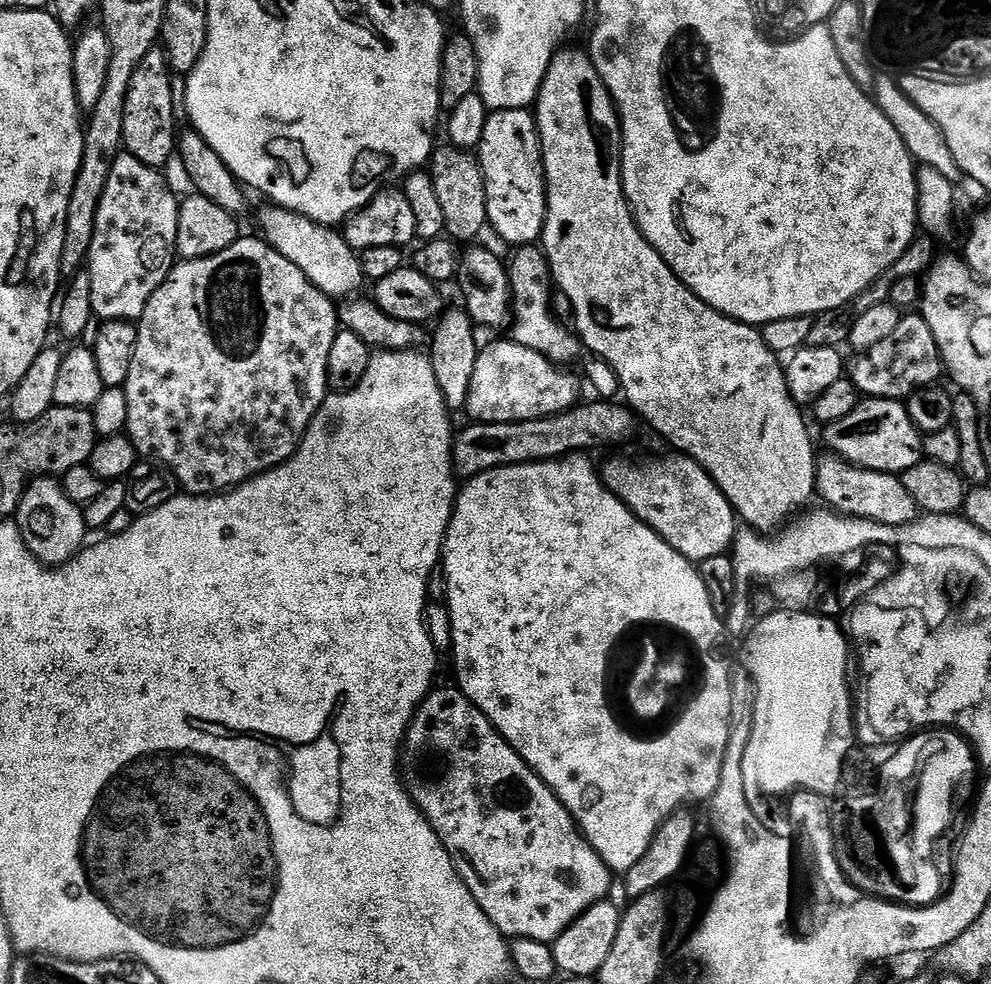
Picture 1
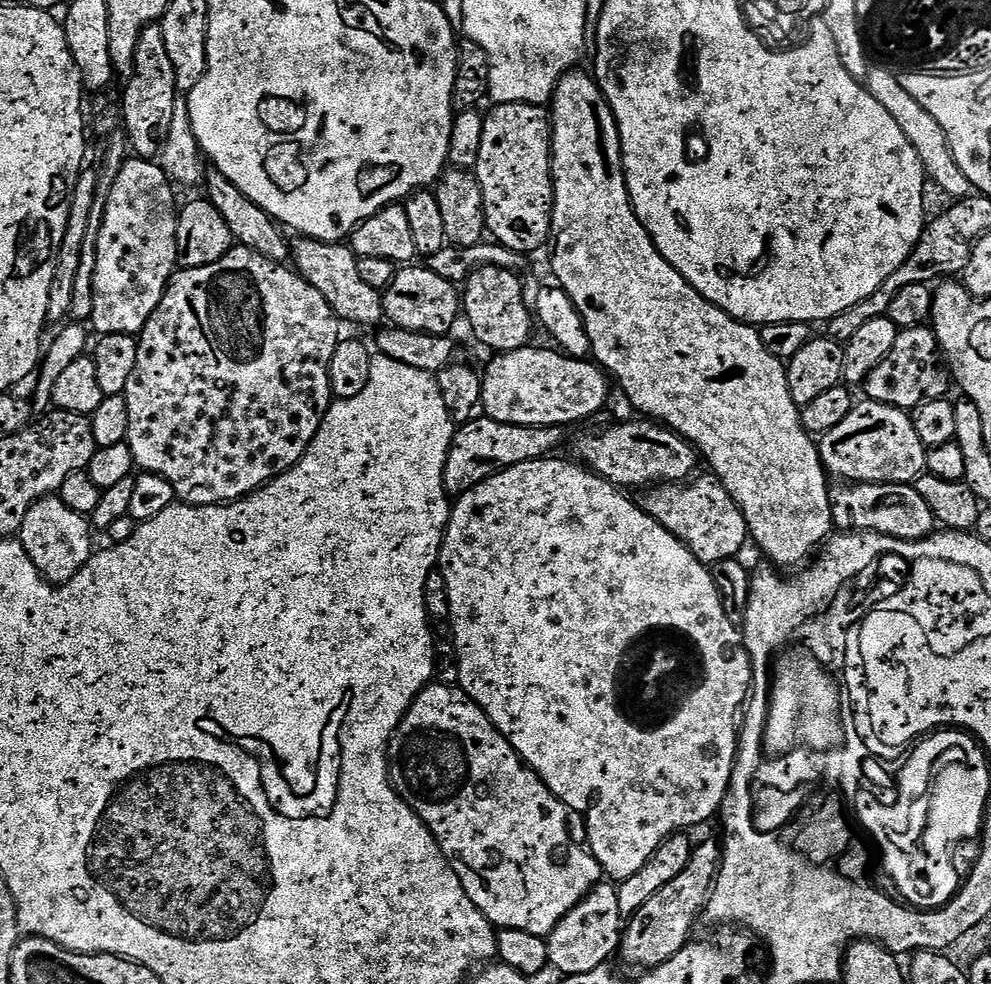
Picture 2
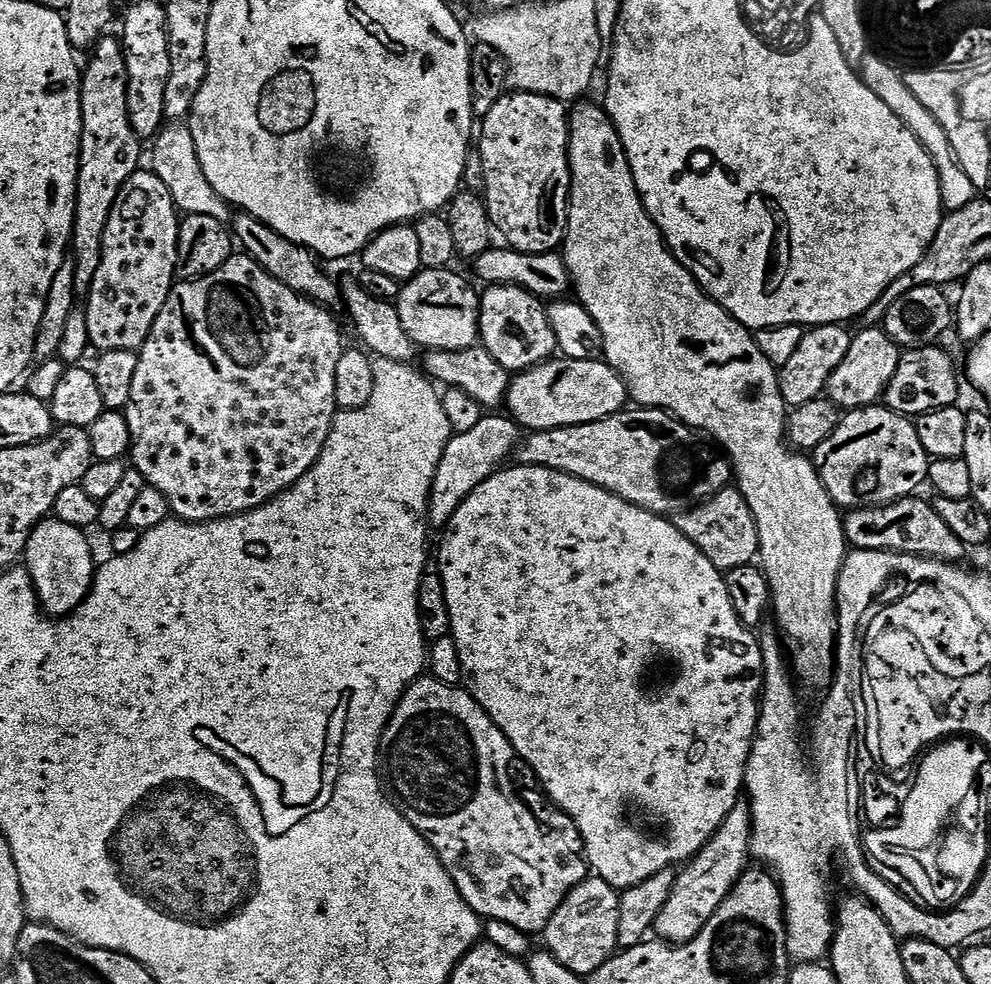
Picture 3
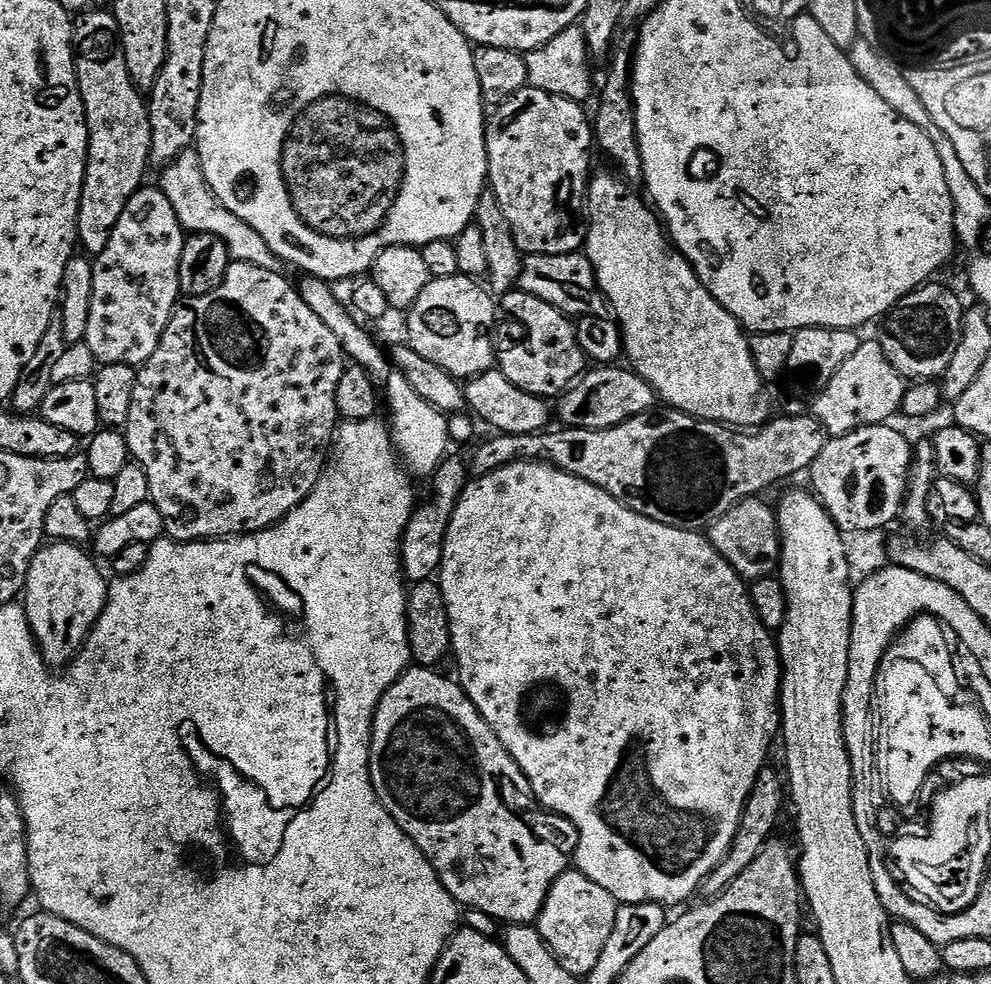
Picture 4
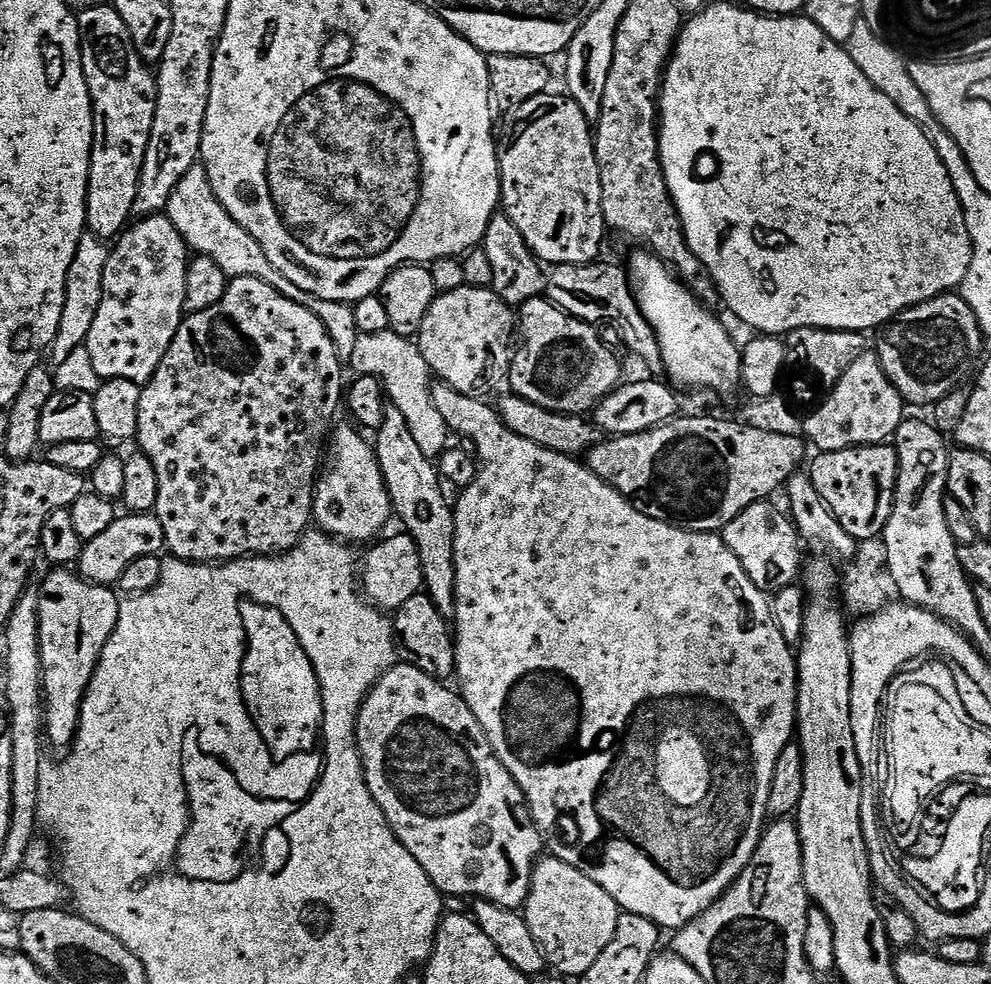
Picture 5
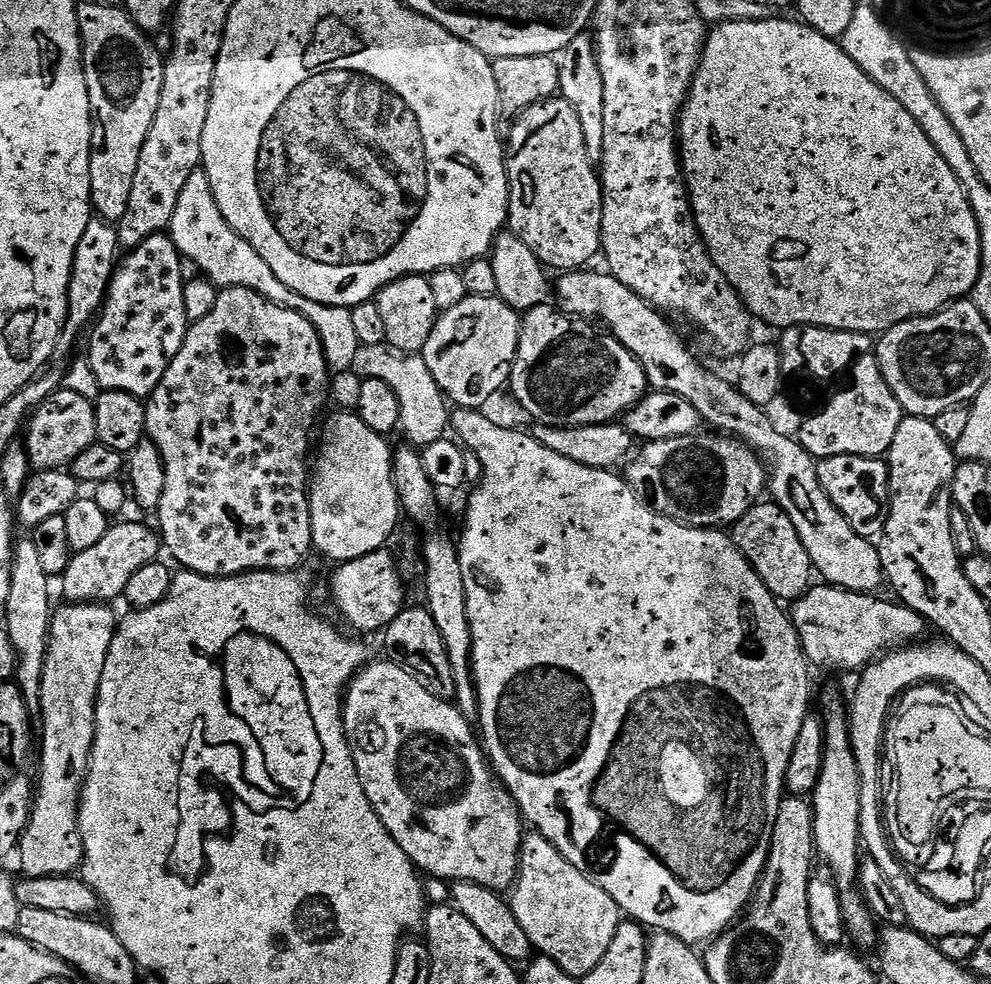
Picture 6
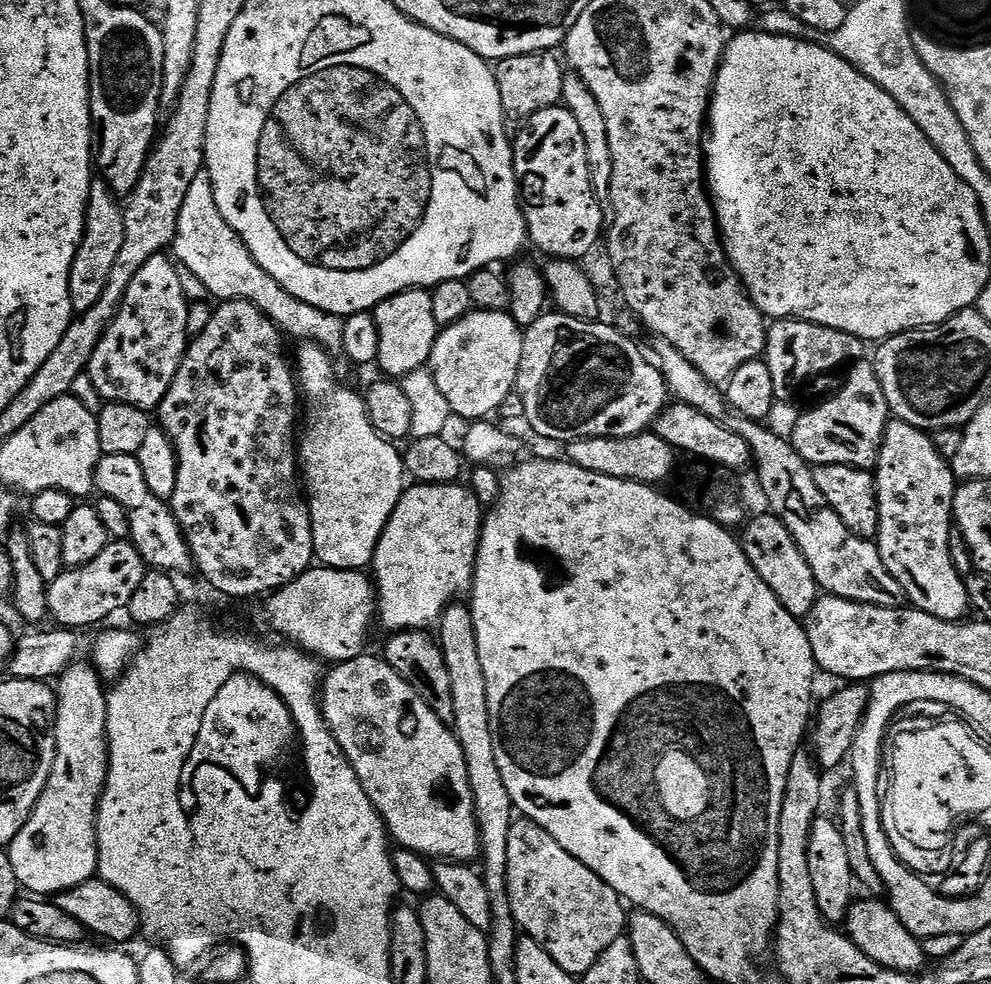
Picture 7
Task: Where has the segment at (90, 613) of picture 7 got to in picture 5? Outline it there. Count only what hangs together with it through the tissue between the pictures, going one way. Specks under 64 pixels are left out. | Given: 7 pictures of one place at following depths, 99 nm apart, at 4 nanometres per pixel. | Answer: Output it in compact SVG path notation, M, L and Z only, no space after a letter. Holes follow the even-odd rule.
M120 514L114 522L110 522L110 526L106 526L106 530L102 530L102 534L98 534L98 538L85 543L80 555L78 572L92 584L116 586L132 562L137 562L138 558L146 558L147 555L163 553L165 548L162 522L158 522L155 514Z

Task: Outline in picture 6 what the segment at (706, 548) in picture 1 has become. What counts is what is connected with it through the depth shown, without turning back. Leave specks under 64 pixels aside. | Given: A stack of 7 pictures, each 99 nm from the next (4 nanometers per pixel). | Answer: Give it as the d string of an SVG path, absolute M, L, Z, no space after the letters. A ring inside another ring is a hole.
M758 502L746 515L731 529L730 535L736 548L750 562L750 566L762 578L762 582L773 596L780 602L791 602L799 598L803 592L808 591L814 580L814 569L810 554L806 554L806 546L802 538L798 538L798 530L794 530L794 522L774 502Z

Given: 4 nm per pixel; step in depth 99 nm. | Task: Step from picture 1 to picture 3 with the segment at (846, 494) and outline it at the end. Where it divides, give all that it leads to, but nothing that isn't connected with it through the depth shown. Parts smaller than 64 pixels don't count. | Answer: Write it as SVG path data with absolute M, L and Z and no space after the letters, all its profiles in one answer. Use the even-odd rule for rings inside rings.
M906 496L878 508L857 508L843 517L844 539L853 549L901 552L907 556L923 556L932 562L960 562L966 546L954 538L954 530L938 518L935 507L916 496Z

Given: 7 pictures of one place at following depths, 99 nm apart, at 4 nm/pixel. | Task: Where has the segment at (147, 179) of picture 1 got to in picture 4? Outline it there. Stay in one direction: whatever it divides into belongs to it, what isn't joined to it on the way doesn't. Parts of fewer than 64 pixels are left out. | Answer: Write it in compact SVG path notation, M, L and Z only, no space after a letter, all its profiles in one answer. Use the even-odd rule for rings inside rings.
M142 186L130 198L130 202L126 202L126 210L122 210L122 218L118 218L118 226L114 226L114 234L110 234L110 242L106 242L106 250L102 250L100 256L95 257L92 269L94 270L94 294L90 302L90 322L86 326L86 334L83 343L88 344L88 352L97 361L97 365L105 364L131 364L133 366L143 366L146 361L154 354L154 350L158 350L158 342L162 342L162 334L166 330L166 326L170 322L172 312L175 310L178 301L181 299L180 291L180 263L182 262L182 250L186 233L184 227L178 222L178 214L174 214L174 206L170 206L170 201L166 198L166 194L160 192L159 187Z

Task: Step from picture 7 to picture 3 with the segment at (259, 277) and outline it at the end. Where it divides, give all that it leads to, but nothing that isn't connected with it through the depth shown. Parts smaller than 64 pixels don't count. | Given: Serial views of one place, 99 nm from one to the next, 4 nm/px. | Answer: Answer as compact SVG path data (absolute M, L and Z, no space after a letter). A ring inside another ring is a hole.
M172 122L160 129L160 133L151 141L152 164L150 171L162 178L166 190L170 190L170 198L174 198L177 209L184 216L206 214L206 218L218 218L228 222L233 219L233 209L216 193L214 186L202 174L202 162L198 162L198 146L194 146L194 134L187 123Z

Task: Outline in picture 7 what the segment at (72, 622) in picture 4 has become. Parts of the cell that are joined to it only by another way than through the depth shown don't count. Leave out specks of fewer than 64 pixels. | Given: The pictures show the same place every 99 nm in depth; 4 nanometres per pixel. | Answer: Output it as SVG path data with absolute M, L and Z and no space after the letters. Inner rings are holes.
M74 662L61 672L56 694L56 761L30 818L6 851L25 893L52 898L93 879L100 867L96 819L108 781L106 684L91 663Z

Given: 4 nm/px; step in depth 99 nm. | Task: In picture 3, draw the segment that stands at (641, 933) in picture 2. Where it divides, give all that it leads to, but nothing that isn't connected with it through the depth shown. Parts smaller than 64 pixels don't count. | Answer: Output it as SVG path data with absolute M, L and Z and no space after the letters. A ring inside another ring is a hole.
M738 802L734 810L726 814L722 826L718 826L712 835L712 841L675 873L670 898L666 898L666 906L658 910L655 935L670 944L684 944L687 940L693 940L702 926L714 918L718 906L722 906L744 875L749 867L751 850L752 810L747 803Z

